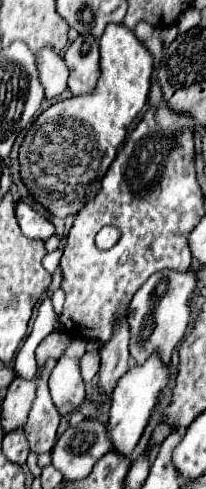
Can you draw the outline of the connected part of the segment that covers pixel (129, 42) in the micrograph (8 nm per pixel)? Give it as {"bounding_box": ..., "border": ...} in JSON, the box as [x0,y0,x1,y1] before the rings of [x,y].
{"bounding_box":[19,24,153,218],"border":[[[109,24],[99,47],[101,74],[95,90],[51,104],[31,124],[19,148],[23,184],[33,200],[57,218],[77,214],[87,200],[99,194],[101,180],[149,94],[153,56],[131,30],[123,24]]]}

